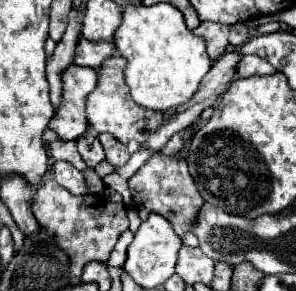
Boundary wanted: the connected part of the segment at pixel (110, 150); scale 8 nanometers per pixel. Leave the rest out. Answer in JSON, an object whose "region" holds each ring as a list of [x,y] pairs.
{"region":[[[100,134],[98,136],[102,146],[104,146],[104,152],[106,152],[106,160],[112,164],[112,166],[124,166],[128,162],[128,158],[140,150],[140,144],[136,144],[134,140],[124,144],[120,140],[116,140],[114,136],[108,136],[108,134]]]}

